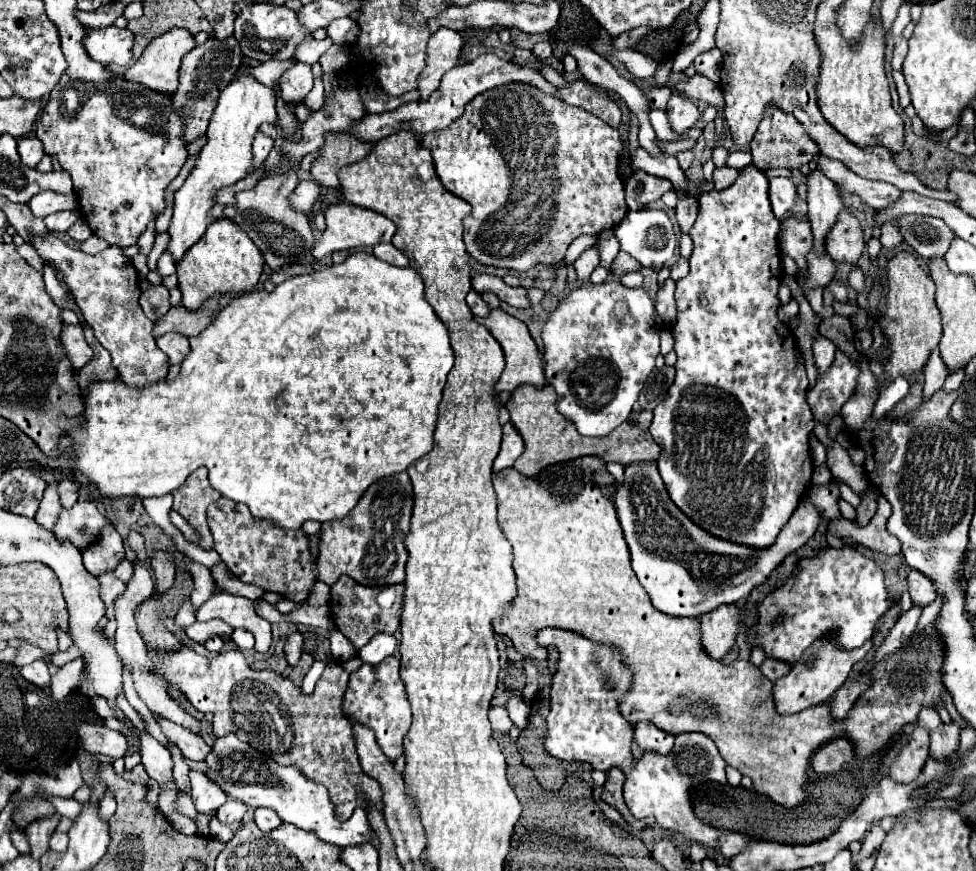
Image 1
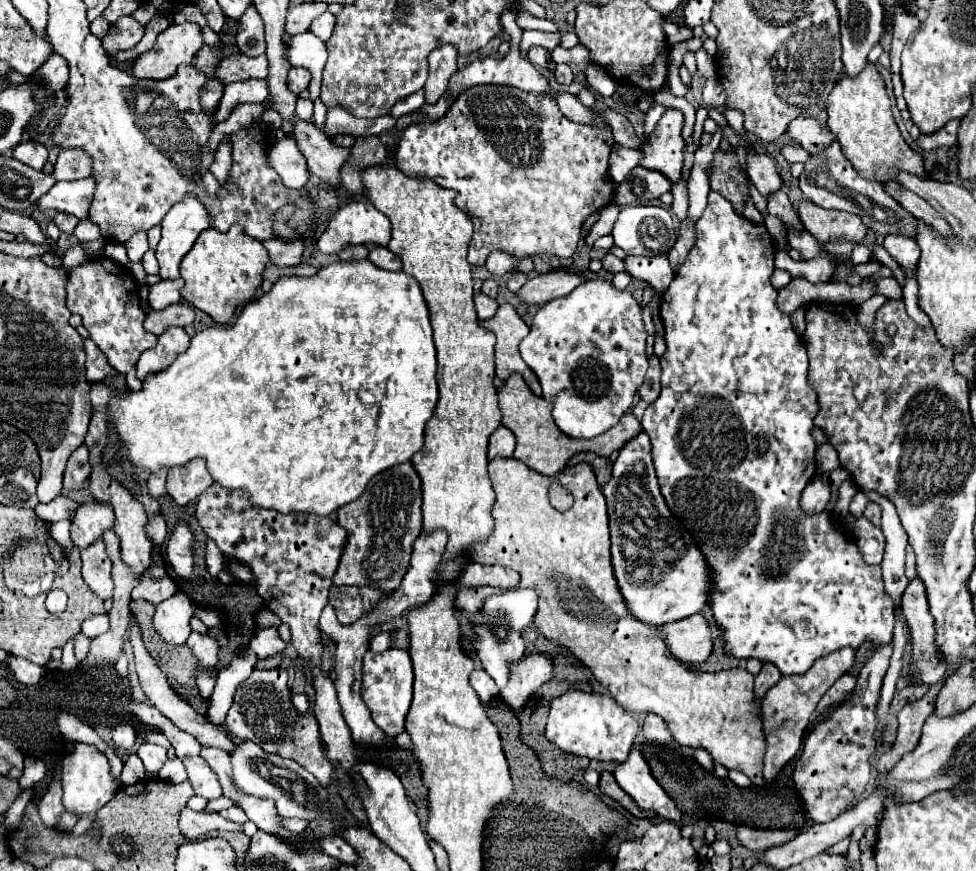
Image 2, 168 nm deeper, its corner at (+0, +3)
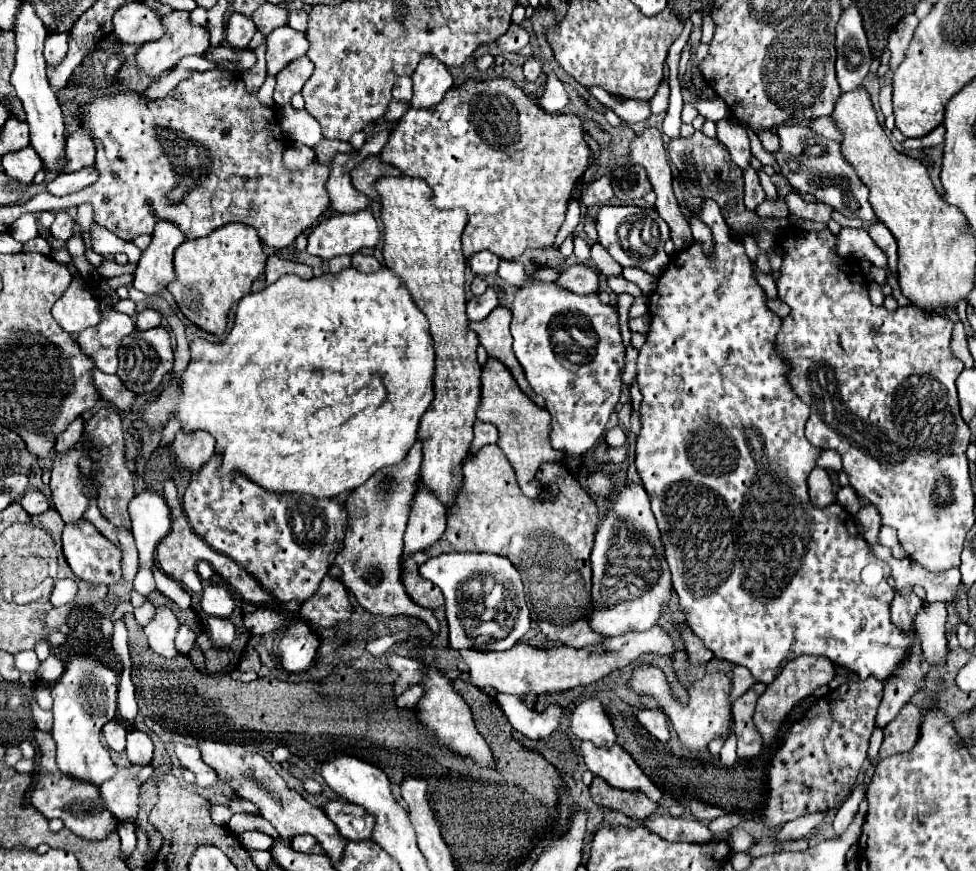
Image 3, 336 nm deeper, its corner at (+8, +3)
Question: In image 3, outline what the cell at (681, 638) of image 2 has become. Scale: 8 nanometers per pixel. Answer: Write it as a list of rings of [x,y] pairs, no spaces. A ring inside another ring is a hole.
[[[650,627],[648,631],[634,631],[634,633],[624,633],[618,637],[610,637],[602,645],[592,645],[592,647],[552,647],[552,649],[542,649],[542,647],[532,647],[526,643],[518,643],[508,651],[474,651],[474,649],[462,649],[460,655],[464,657],[470,673],[470,683],[476,687],[486,687],[492,685],[500,693],[516,695],[520,701],[528,693],[540,695],[540,693],[550,693],[550,691],[566,691],[578,685],[588,685],[594,683],[606,675],[610,675],[616,669],[626,667],[634,659],[638,659],[644,653],[656,653],[656,655],[674,655],[676,647],[672,643],[672,637],[664,627]]]

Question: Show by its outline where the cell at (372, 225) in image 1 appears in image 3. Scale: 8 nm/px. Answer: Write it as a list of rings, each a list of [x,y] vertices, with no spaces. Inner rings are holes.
[[[370,209],[348,215],[334,215],[314,227],[308,235],[308,253],[322,259],[356,253],[362,247],[374,247],[380,239],[376,219]]]

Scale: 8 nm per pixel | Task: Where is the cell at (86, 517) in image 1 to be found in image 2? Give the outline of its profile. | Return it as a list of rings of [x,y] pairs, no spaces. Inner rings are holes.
[[[58,495],[58,497],[54,497],[50,503],[38,503],[34,511],[36,511],[44,521],[56,523],[56,521],[60,521],[60,519],[72,519],[76,507],[78,507],[76,501],[72,501],[70,497]]]

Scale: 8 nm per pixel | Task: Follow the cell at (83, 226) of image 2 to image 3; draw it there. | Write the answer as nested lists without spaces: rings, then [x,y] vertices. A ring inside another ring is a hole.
[[[98,223],[90,225],[90,243],[92,243],[92,251],[98,255],[116,255],[116,253],[126,253],[128,261],[138,265],[142,251],[132,243],[132,241],[124,241],[120,237],[116,237],[114,233],[110,233],[108,229],[100,227]]]

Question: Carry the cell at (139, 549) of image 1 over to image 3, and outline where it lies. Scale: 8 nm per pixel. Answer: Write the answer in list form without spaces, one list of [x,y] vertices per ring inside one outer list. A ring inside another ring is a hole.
[[[146,599],[140,607],[134,609],[134,617],[136,617],[136,621],[138,621],[142,627],[152,619],[152,615],[154,615],[154,605],[152,605],[148,599]]]

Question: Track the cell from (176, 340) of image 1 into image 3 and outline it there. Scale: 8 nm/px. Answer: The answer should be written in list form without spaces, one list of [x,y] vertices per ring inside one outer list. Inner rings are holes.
[[[156,327],[148,331],[132,331],[128,337],[124,337],[118,359],[120,359],[120,367],[116,375],[122,379],[122,383],[136,395],[152,393],[174,365],[174,349],[170,343],[170,331],[166,327]]]

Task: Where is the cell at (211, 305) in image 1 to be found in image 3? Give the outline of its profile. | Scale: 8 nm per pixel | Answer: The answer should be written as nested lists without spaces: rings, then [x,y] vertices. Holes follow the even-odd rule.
[[[142,309],[136,317],[136,329],[140,331],[148,331],[148,329],[154,329],[162,323],[162,315],[154,309]]]

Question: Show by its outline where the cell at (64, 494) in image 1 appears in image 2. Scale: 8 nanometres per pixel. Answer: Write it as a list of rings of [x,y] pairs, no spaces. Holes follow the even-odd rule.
[[[80,445],[78,449],[74,449],[74,453],[68,459],[68,465],[64,471],[64,489],[66,491],[82,489],[88,475],[90,475],[88,449],[86,449],[86,445]]]

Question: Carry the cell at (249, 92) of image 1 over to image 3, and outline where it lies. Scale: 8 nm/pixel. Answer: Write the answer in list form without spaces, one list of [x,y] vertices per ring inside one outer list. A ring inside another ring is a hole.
[[[158,221],[152,233],[152,243],[142,253],[134,271],[134,287],[146,295],[154,295],[174,281],[172,255],[184,241],[186,235],[172,221]]]

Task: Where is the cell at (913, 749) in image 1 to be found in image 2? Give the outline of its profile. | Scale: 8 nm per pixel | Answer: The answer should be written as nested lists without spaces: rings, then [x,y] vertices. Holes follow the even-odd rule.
[[[944,675],[944,679],[934,683],[922,699],[916,699],[916,701],[908,703],[898,713],[898,721],[900,721],[898,735],[896,735],[896,741],[894,741],[892,749],[878,759],[878,773],[888,773],[902,759],[904,753],[916,749],[916,745],[920,741],[920,735],[922,735],[922,725],[926,723],[928,715],[934,711],[936,695],[940,693],[940,687],[946,683],[946,679],[948,677]]]

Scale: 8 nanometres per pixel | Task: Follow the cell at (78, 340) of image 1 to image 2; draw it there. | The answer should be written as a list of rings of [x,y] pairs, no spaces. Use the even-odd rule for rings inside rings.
[[[92,339],[84,341],[86,351],[86,377],[90,383],[102,383],[108,377],[116,375],[116,369],[110,367],[108,359],[102,355],[102,351],[96,347]]]

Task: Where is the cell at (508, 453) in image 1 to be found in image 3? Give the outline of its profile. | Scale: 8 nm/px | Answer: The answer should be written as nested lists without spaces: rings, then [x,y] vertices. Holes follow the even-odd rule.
[[[478,421],[474,425],[474,441],[470,445],[470,451],[478,453],[484,445],[492,445],[492,443],[498,443],[498,429],[492,423]]]

